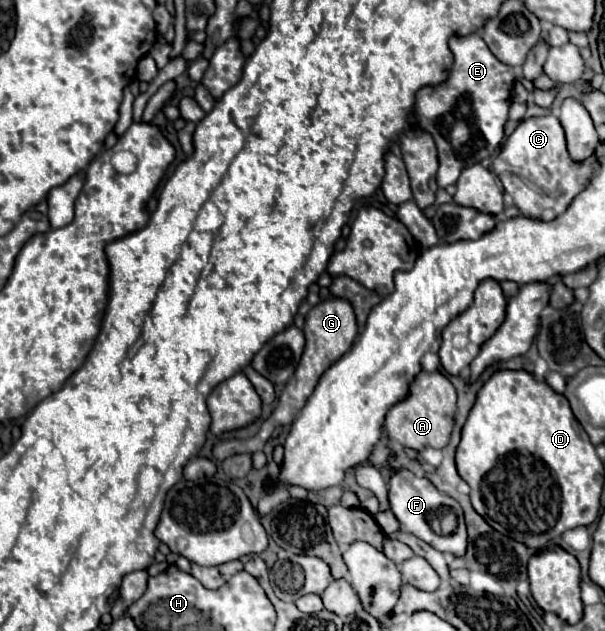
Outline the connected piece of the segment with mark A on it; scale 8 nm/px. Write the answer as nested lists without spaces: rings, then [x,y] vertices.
[[[421,371],[411,385],[411,393],[405,401],[397,403],[385,417],[385,431],[391,439],[399,441],[403,447],[411,449],[425,449],[435,447],[443,449],[449,443],[451,429],[453,429],[453,417],[455,417],[455,403],[457,393],[453,383],[441,373],[441,371]]]

